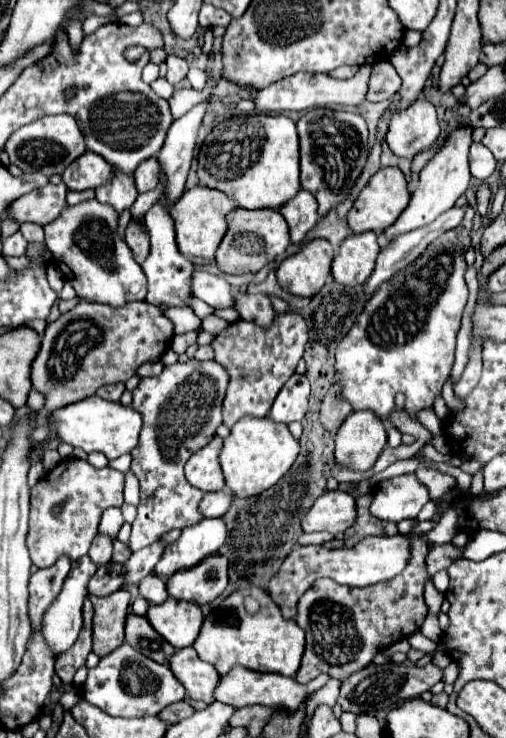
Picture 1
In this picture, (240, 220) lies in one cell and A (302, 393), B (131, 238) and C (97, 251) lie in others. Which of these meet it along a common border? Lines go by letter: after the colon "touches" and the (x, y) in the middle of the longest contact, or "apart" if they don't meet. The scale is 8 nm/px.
A: apart
B: apart
C: apart

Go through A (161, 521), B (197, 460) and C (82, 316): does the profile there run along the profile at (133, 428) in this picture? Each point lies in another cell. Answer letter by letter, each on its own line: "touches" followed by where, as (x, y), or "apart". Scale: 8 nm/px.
A: touches (140, 428)
B: apart
C: touches (66, 405)

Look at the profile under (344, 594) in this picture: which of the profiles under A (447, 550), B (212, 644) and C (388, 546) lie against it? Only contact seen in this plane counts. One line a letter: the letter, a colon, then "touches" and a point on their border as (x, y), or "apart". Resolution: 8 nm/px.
A: touches (425, 564)
B: touches (304, 646)
C: touches (351, 585)

